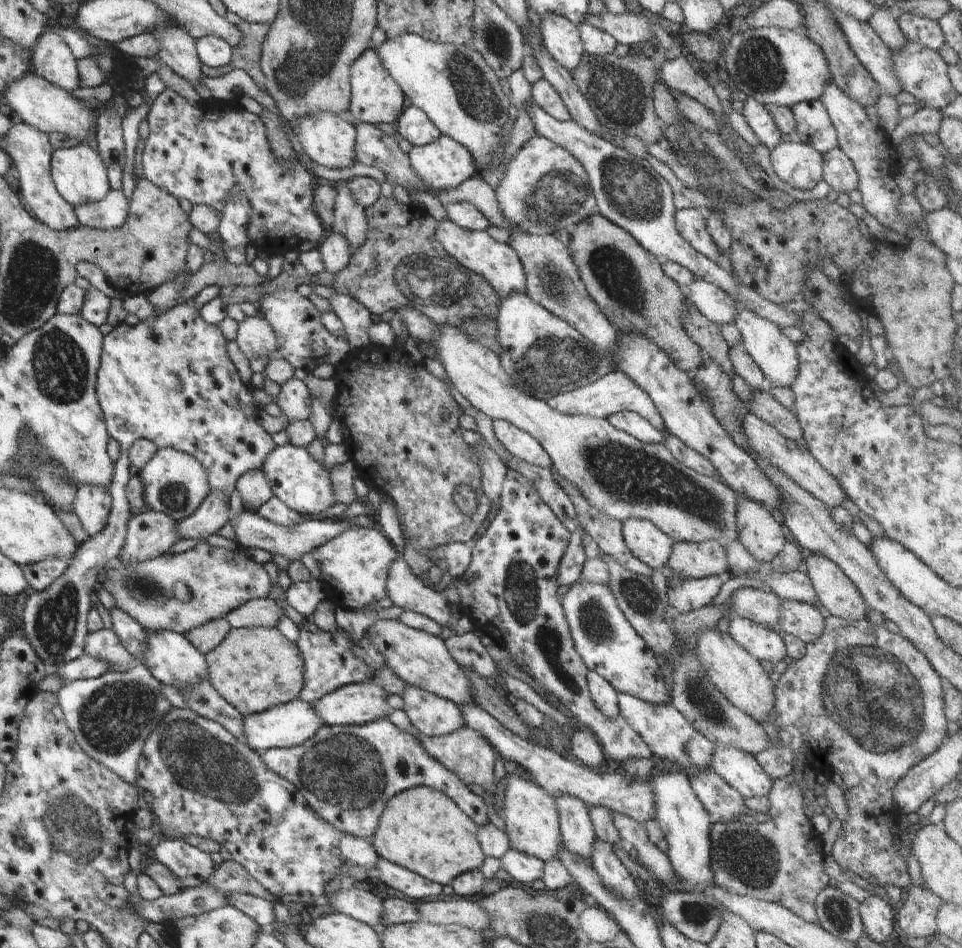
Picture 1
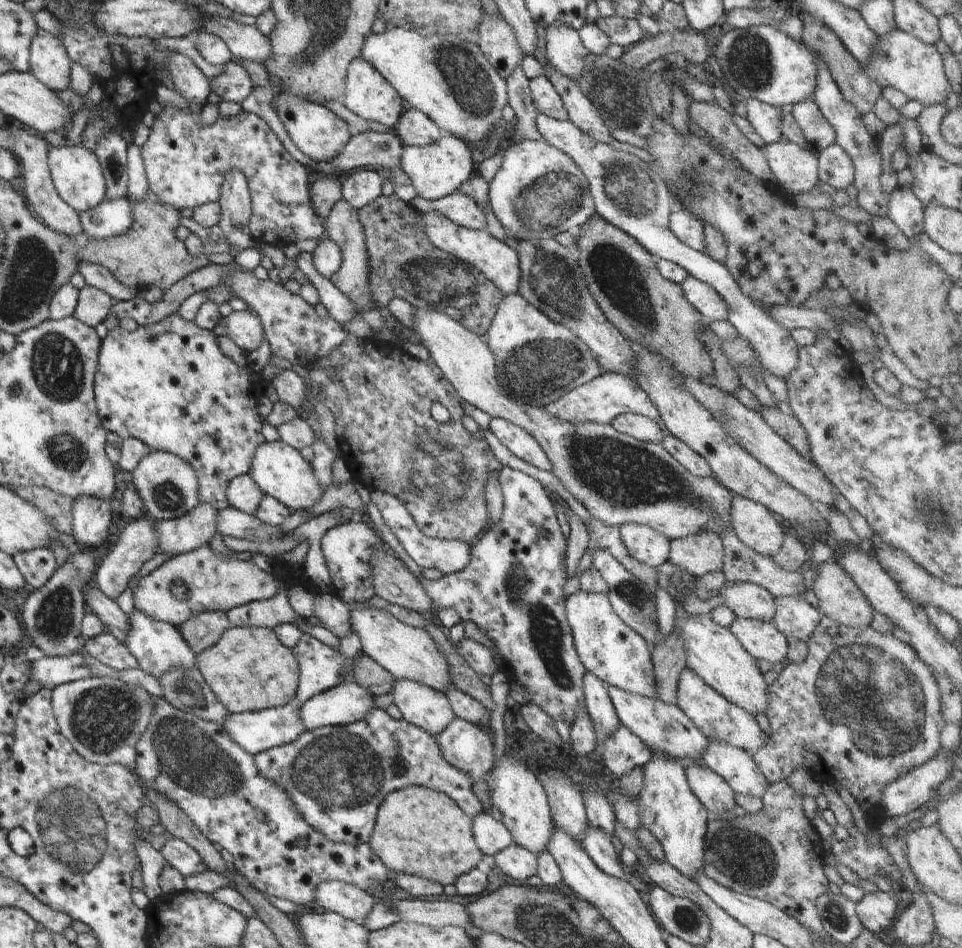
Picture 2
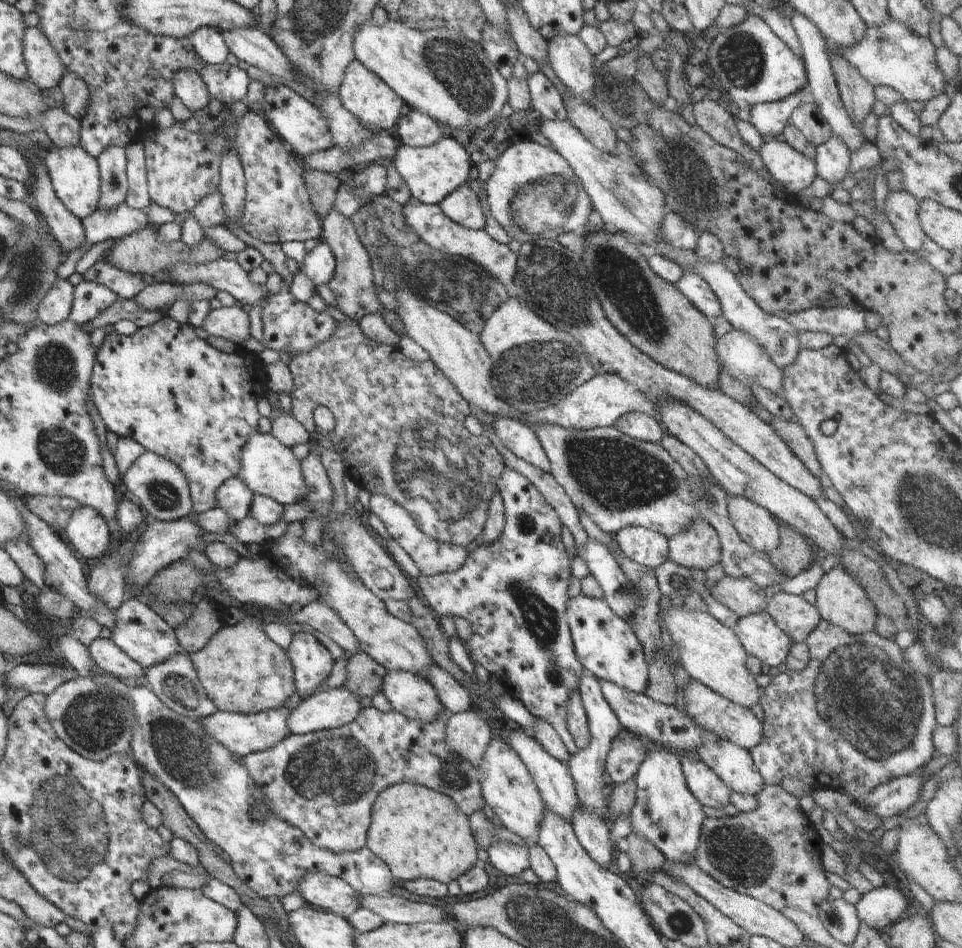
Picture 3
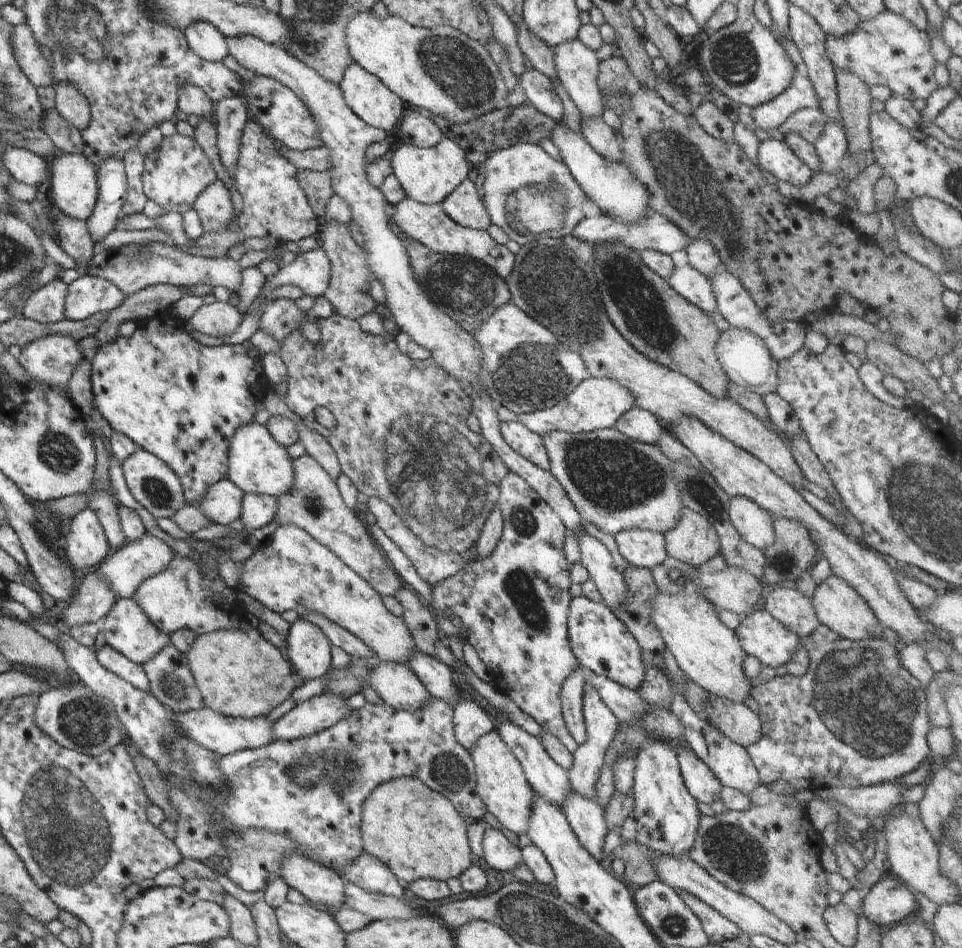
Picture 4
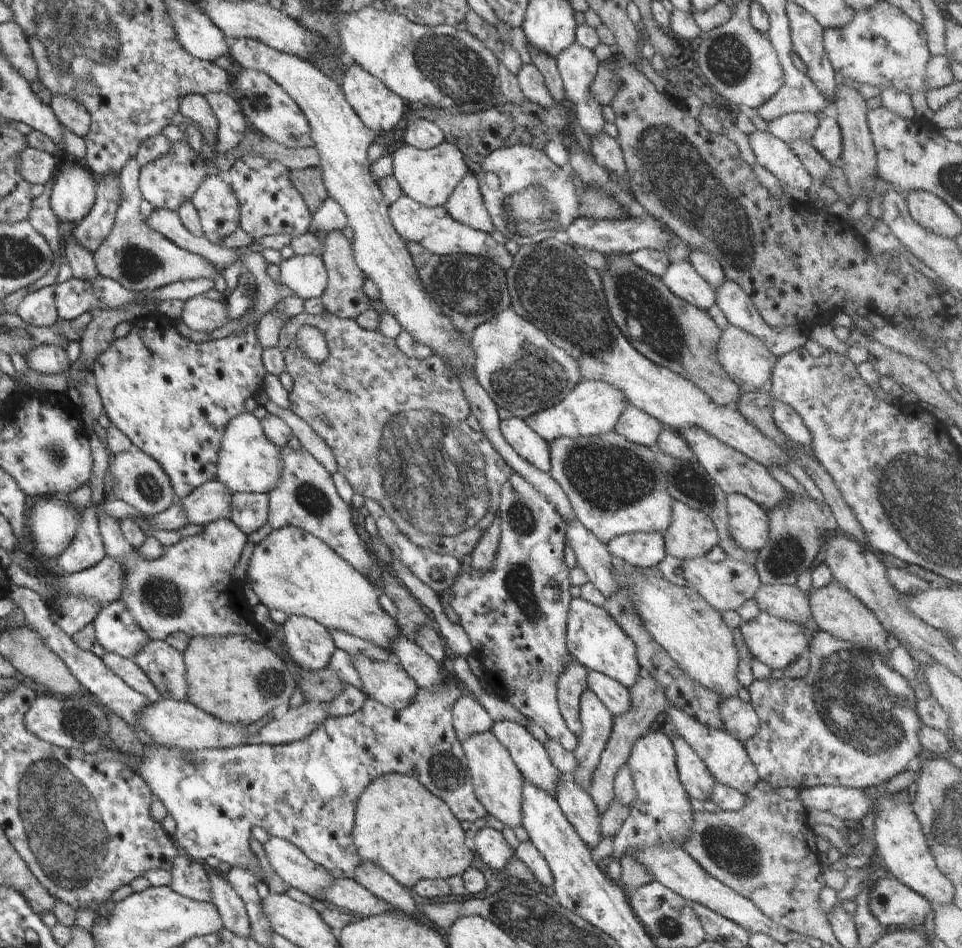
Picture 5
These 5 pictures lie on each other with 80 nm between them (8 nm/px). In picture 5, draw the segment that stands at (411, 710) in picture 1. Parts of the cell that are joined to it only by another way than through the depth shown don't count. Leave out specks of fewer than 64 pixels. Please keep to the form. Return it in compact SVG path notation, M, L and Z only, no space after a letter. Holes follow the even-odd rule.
M348 654L348 656L350 656L350 662L352 662L352 668L358 672L357 679L360 680L360 686L362 686L362 690L364 690L368 699L380 702L383 706L396 711L410 706L410 702L412 702L412 698L419 688L397 661L378 662L369 660L366 656L352 656L352 654Z

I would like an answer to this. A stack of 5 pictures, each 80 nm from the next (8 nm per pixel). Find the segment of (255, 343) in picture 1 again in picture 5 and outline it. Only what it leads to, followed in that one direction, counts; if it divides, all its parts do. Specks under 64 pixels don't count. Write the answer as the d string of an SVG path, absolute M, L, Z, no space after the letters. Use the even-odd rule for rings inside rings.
M204 295L194 296L184 301L181 320L188 328L210 335L229 322L226 306L222 303L223 300L210 300Z

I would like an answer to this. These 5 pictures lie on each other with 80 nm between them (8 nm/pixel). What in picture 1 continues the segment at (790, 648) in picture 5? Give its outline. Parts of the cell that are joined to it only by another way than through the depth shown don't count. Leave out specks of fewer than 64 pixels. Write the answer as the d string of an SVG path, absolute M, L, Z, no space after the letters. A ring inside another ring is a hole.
M734 615L728 633L758 661L775 664L787 656L781 635L762 624L755 624L749 619Z

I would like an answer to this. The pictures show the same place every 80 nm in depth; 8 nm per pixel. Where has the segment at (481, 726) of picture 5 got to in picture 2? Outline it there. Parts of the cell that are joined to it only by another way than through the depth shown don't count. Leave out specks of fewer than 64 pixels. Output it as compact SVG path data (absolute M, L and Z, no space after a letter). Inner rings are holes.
M455 717L436 738L444 760L470 774L473 783L487 779L494 766L494 738L478 724Z

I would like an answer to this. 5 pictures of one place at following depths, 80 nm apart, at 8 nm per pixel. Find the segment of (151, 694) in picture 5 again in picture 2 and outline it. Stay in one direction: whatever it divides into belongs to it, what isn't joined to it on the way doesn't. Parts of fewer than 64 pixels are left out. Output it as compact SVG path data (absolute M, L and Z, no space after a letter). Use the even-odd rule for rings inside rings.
M110 633L88 638L84 647L92 658L116 671L139 668L136 658L128 652L128 648Z

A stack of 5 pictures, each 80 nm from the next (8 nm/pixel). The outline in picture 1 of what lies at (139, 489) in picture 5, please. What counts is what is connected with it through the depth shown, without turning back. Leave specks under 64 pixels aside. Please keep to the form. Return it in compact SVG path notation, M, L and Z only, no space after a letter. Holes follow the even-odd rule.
M172 448L159 449L140 468L138 476L142 480L146 507L154 512L166 514L176 521L194 514L198 506L202 504L202 500L205 500L210 493L208 476L206 476L206 470L202 470L202 464L196 458L190 458Z

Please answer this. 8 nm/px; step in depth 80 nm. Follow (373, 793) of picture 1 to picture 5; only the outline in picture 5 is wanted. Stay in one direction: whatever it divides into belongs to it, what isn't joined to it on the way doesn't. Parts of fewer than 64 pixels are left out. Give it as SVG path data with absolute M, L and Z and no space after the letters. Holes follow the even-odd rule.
M446 682L440 690L423 690L420 688L410 706L406 706L403 710L391 710L389 707L383 706L380 702L372 699L367 699L364 705L358 712L354 712L352 716L345 716L344 718L330 718L327 717L324 722L320 722L320 726L314 728L314 732L304 740L292 742L290 744L268 746L266 745L241 745L231 748L202 748L202 750L188 750L184 751L175 747L163 746L155 743L154 746L150 744L144 745L144 760L140 762L132 762L114 742L110 746L102 746L98 752L120 752L124 756L124 760L129 764L130 770L134 774L138 774L143 782L150 788L153 796L164 803L168 813L176 821L177 830L174 832L172 839L176 846L181 849L188 857L198 862L205 862L208 856L214 856L222 862L226 862L231 867L240 866L240 868L248 868L256 878L267 884L267 878L264 876L263 869L260 866L260 861L253 853L249 844L249 837L251 837L251 830L254 826L259 826L264 829L269 835L285 839L287 842L294 844L302 853L314 864L322 866L324 870L328 870L328 874L334 878L353 879L354 872L361 864L361 858L356 852L356 846L352 842L352 828L354 828L354 812L357 808L356 802L360 798L360 794L369 786L370 782L374 781L378 776L383 776L389 773L400 773L408 777L417 779L422 786L426 788L436 798L440 798L442 802L450 808L450 812L456 816L458 821L475 822L480 818L484 818L486 814L494 816L508 828L514 829L516 826L521 826L522 823L522 774L512 761L508 750L502 746L496 739L496 736L491 731L476 732L470 738L464 738L462 742L457 740L455 729L452 725L452 708L456 700L465 694L465 689L460 689L459 685L455 682Z

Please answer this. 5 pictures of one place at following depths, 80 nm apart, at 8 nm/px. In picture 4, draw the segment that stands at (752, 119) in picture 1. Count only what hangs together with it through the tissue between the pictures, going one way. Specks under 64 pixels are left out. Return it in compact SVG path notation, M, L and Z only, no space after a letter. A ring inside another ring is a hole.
M794 68L790 86L780 96L755 107L751 115L758 128L776 130L782 122L786 122L786 118L804 108L820 109L820 98L816 96L806 73L800 73Z

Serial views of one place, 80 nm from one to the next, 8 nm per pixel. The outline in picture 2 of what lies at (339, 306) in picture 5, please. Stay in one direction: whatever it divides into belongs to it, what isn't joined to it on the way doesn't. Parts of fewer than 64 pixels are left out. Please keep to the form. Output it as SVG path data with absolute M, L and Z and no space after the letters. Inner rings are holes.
M341 199L332 206L328 218L324 220L325 236L336 242L342 252L342 265L329 280L346 298L350 298L350 302L352 302L352 306L356 306L358 314L372 310L380 312L380 306L374 306L372 294L370 294L370 266L368 266L370 262L366 262L364 228L358 222L356 212L346 200Z

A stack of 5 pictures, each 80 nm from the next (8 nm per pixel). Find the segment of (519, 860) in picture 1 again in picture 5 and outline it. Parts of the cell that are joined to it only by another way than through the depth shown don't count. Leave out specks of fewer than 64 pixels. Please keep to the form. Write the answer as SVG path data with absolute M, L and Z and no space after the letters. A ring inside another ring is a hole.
M487 826L478 830L474 845L480 859L494 870L503 871L508 860L515 856L514 850L507 844L501 832Z

